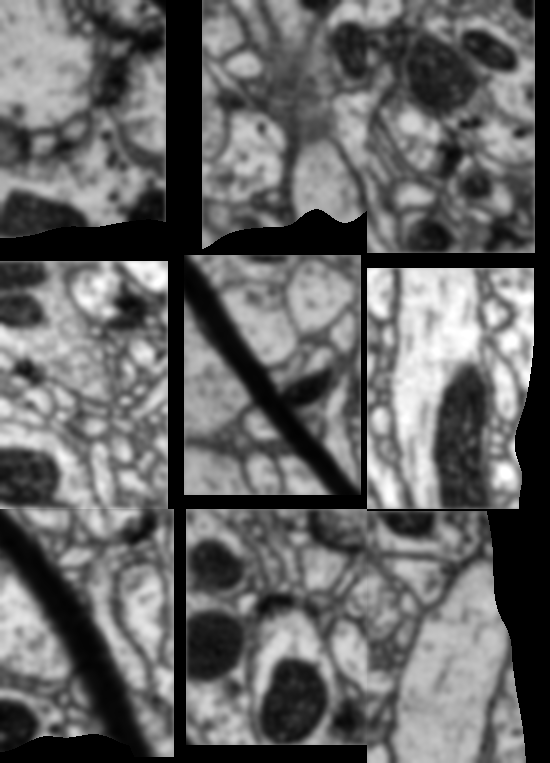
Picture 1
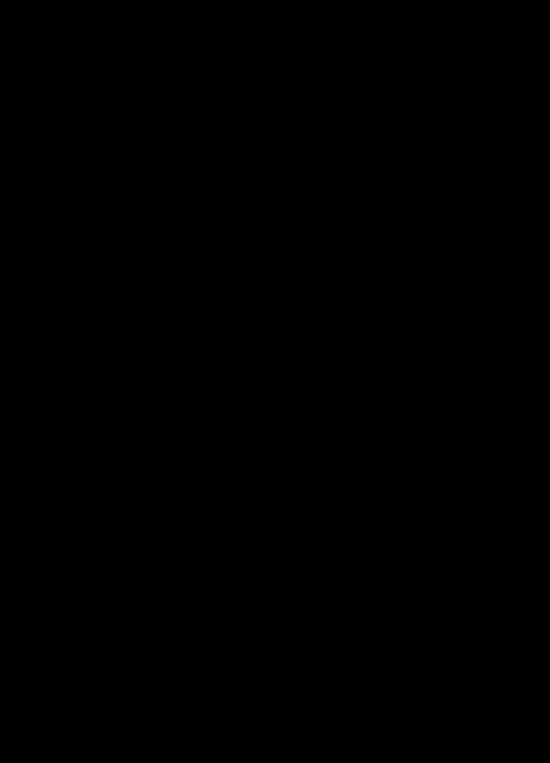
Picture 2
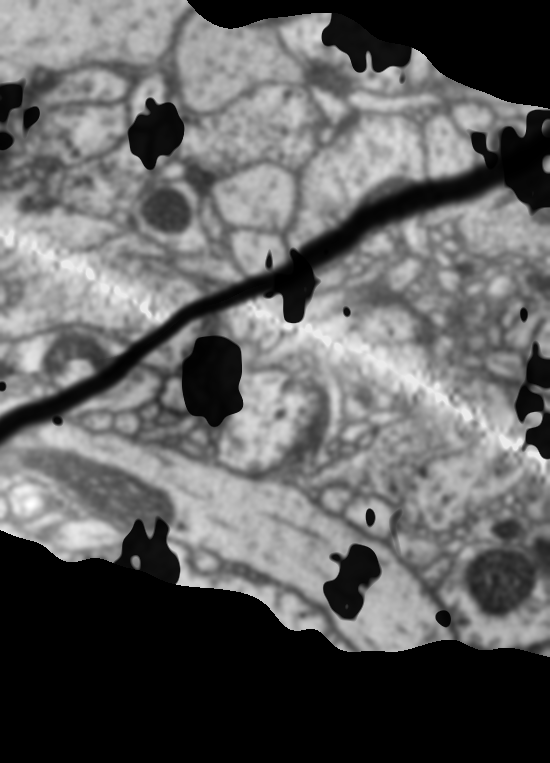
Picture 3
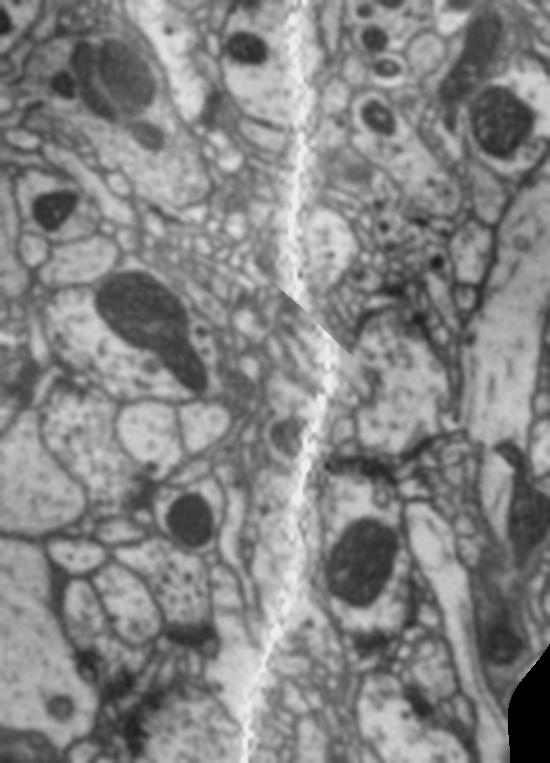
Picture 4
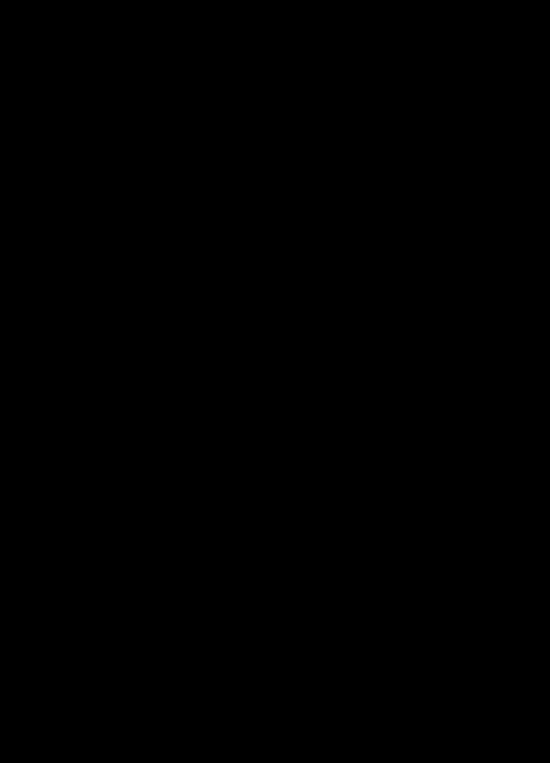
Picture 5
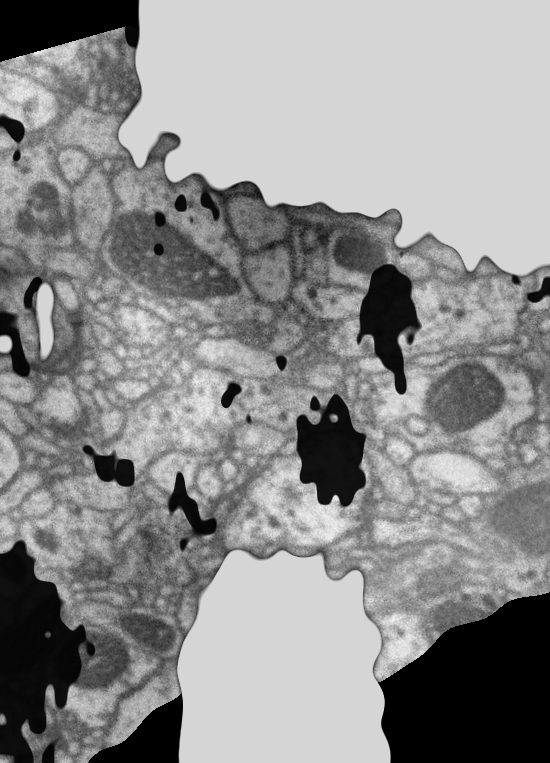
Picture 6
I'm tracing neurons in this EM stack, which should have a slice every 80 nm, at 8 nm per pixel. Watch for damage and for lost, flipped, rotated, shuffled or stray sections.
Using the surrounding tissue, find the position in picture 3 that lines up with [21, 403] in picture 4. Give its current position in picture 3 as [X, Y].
[312, 68]

